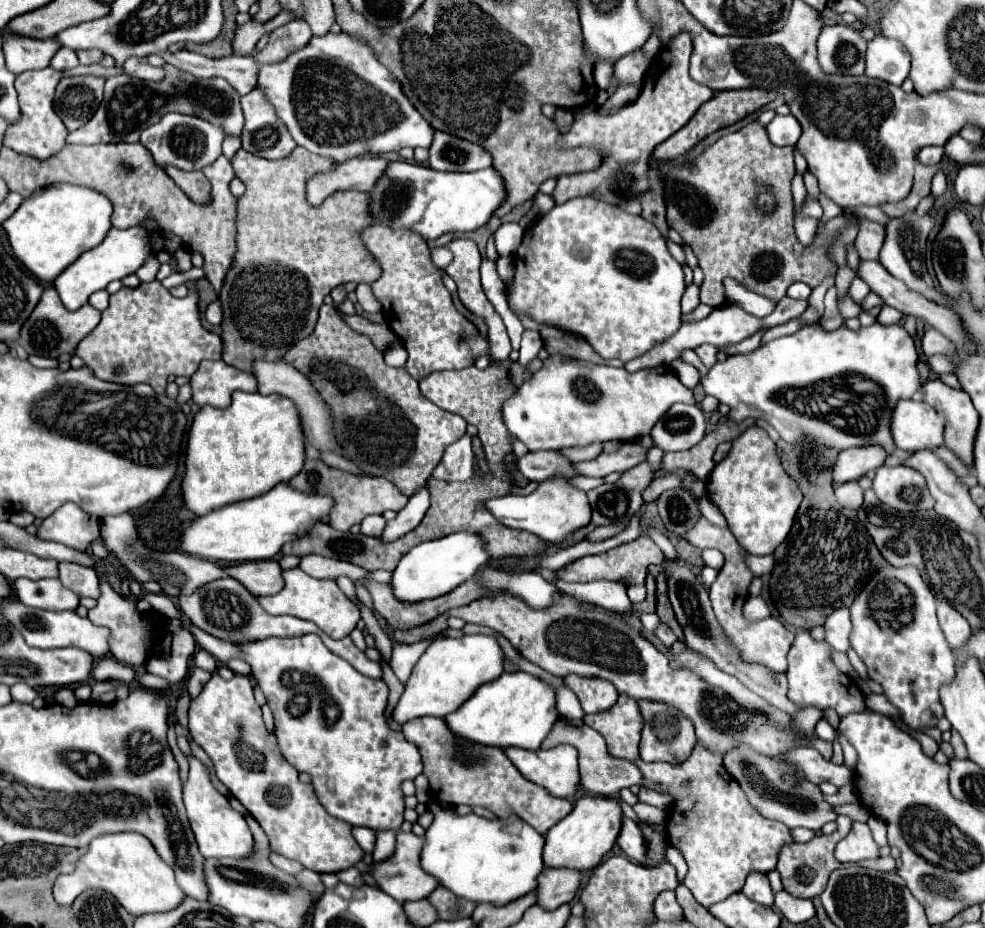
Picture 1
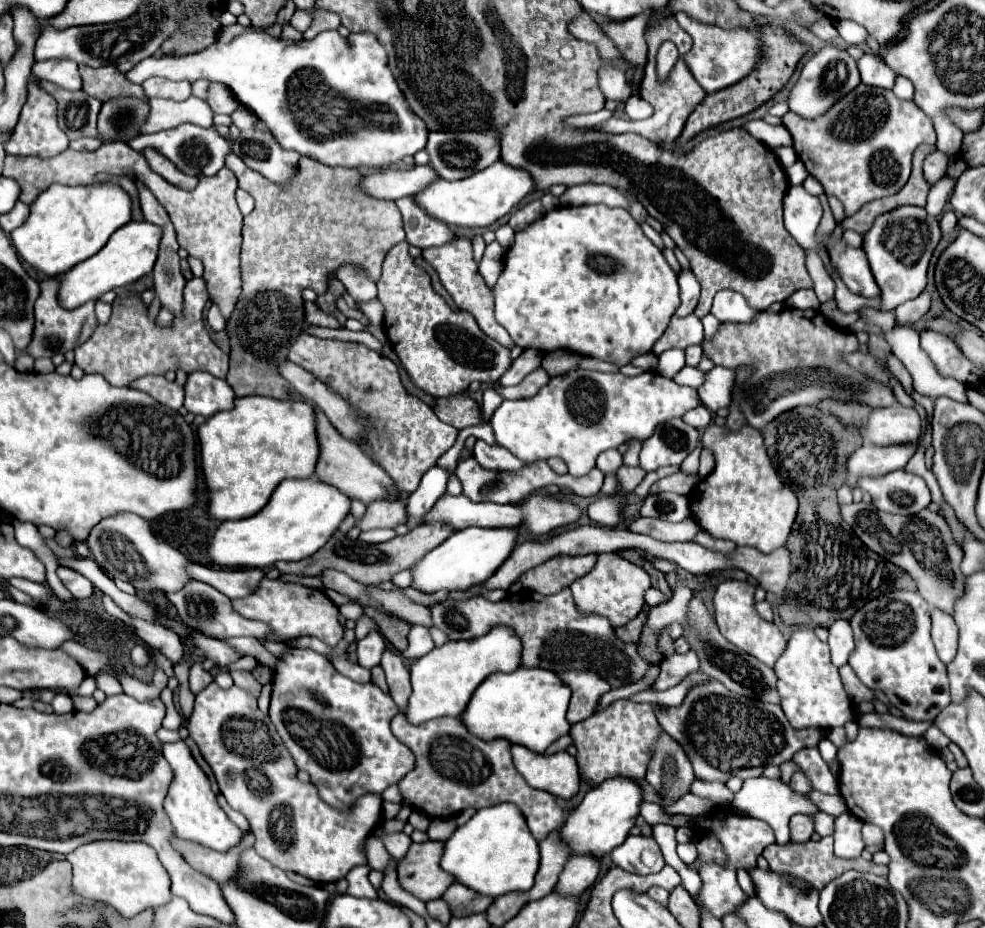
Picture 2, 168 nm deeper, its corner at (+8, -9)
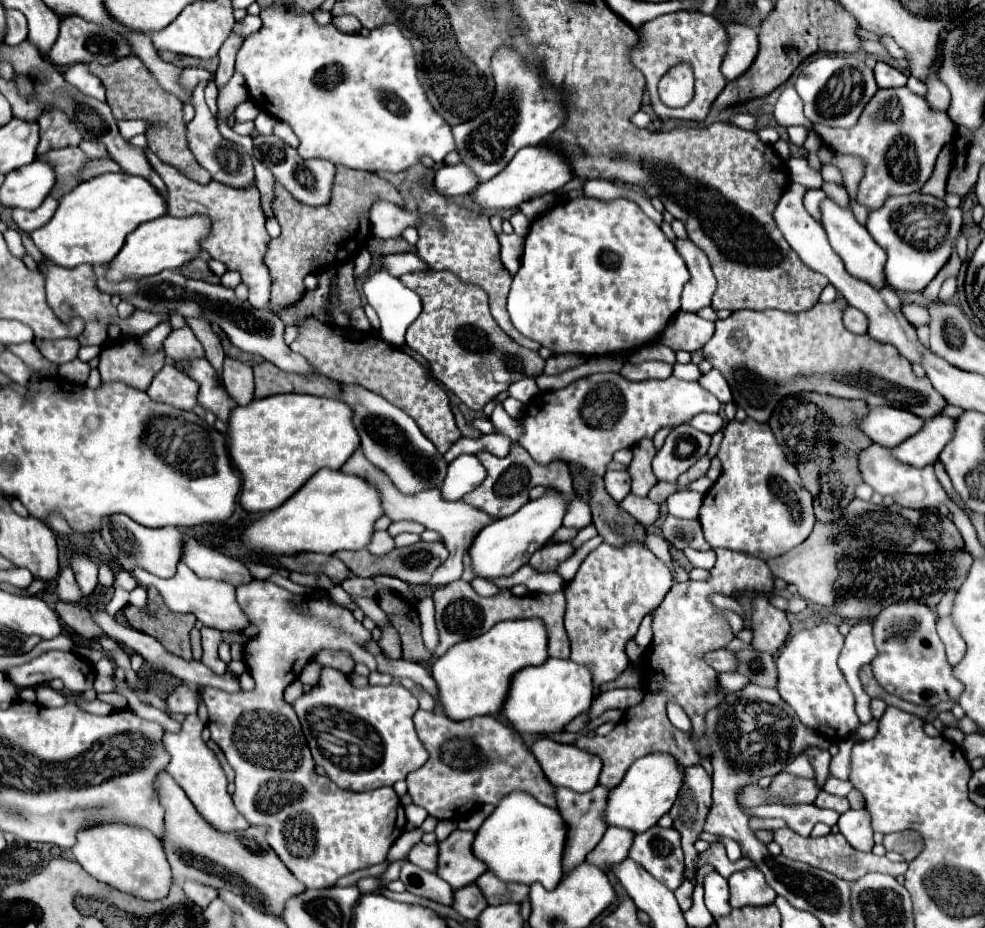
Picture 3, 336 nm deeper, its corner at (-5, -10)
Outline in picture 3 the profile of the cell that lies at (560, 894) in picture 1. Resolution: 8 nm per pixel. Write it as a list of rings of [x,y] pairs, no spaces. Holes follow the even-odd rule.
[[[609,827],[601,839],[601,843],[587,855],[585,861],[589,861],[591,865],[599,867],[603,873],[607,873],[611,869],[611,865],[621,863],[623,859],[627,859],[627,851],[633,843],[633,833],[627,829],[619,829],[619,827]]]

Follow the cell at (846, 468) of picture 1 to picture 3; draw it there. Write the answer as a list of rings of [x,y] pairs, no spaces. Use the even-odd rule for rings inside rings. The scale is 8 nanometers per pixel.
[[[935,415],[933,419],[925,421],[921,433],[915,433],[899,447],[891,449],[891,455],[895,455],[895,459],[899,459],[901,463],[925,467],[937,461],[941,449],[947,445],[951,435],[953,435],[953,419]]]

